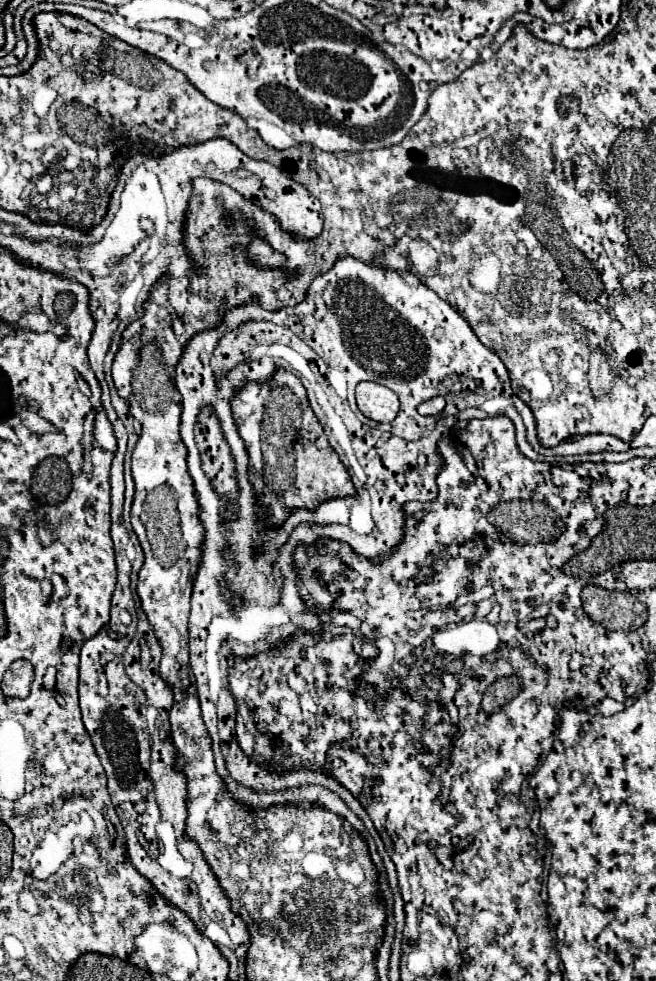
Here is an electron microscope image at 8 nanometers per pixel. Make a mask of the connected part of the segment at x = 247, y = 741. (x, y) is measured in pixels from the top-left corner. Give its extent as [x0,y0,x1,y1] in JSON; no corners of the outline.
[236,723,254,755]

